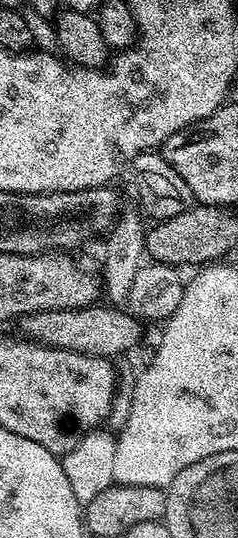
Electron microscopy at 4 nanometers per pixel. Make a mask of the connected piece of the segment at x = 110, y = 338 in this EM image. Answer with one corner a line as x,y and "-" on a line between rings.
112,304
83,306
77,310
43,310
25,314
23,318
19,319
18,326
21,330
19,333
25,339
38,342
41,346
73,350
86,356
109,360
115,359
117,355
128,349
141,345
142,342
142,338
140,338
141,319

